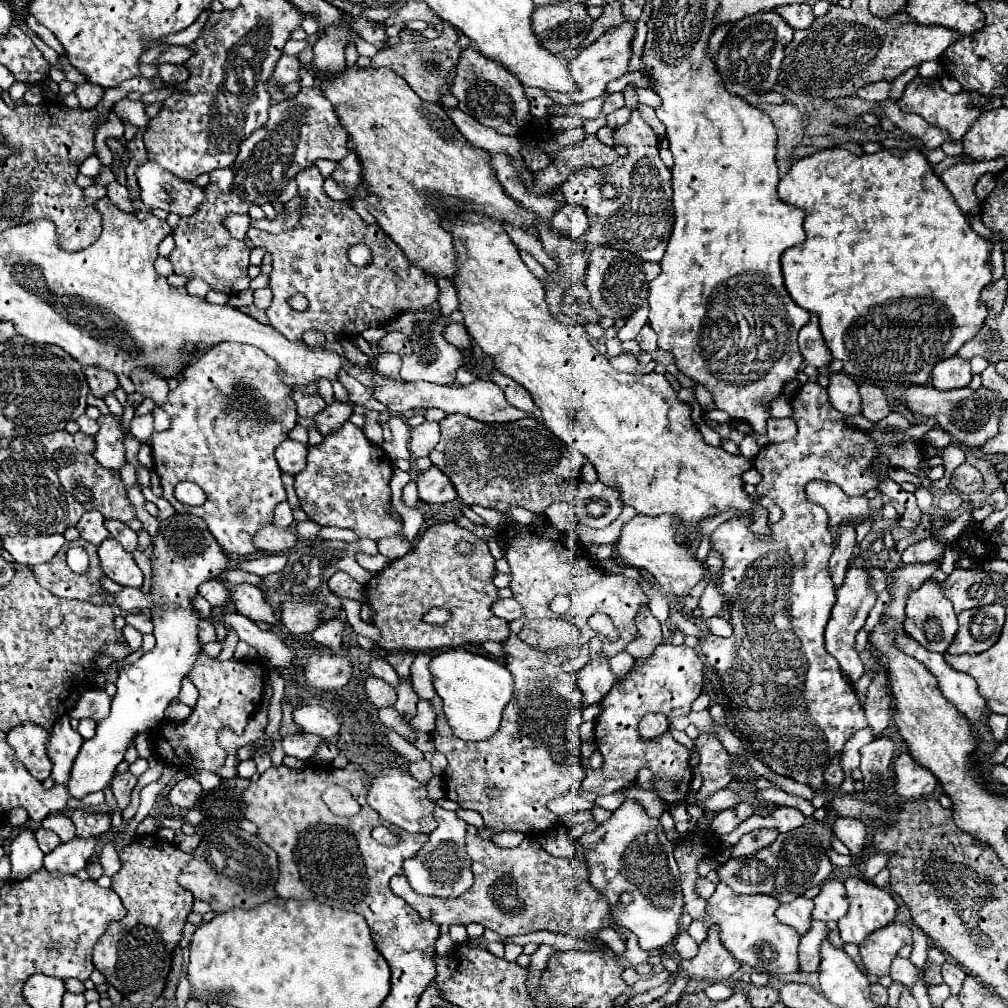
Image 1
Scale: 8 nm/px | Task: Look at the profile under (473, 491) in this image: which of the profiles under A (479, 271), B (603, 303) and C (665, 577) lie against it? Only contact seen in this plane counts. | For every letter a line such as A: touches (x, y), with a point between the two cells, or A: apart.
A: touches (556, 435)
B: apart
C: apart

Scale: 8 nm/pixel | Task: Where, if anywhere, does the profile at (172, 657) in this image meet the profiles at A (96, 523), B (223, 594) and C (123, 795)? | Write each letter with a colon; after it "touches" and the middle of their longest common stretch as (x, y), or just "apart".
A: apart
B: touches (207, 580)
C: touches (112, 777)

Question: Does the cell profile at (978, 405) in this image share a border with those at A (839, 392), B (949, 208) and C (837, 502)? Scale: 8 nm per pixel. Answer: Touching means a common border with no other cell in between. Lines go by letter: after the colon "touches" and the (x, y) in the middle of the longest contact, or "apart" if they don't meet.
A: apart
B: touches (920, 384)
C: apart

